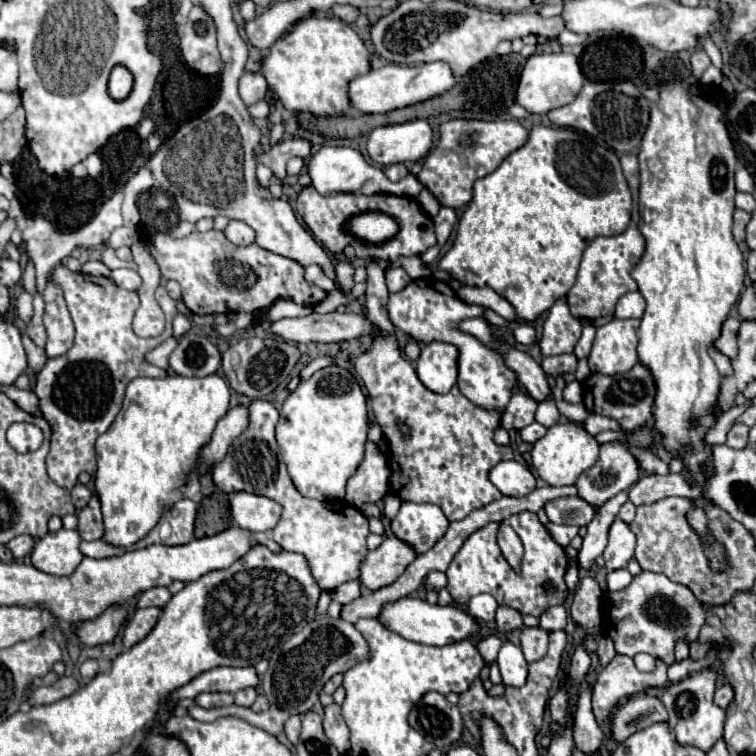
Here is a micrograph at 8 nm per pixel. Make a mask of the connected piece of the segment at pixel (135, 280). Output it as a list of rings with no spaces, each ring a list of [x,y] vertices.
[[[113,269],[109,279],[113,283],[117,283],[121,289],[127,289],[127,291],[137,291],[139,285],[141,285],[141,277],[133,269]]]

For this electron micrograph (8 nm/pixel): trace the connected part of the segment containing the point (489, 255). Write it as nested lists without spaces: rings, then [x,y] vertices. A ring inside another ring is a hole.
[[[533,125],[523,147],[513,151],[493,173],[475,181],[473,199],[461,215],[455,243],[439,261],[439,269],[449,271],[463,285],[495,289],[515,307],[519,319],[533,321],[573,287],[585,247],[597,235],[625,231],[629,213],[631,193],[621,173],[619,157],[611,149],[605,145],[601,149],[579,129]]]

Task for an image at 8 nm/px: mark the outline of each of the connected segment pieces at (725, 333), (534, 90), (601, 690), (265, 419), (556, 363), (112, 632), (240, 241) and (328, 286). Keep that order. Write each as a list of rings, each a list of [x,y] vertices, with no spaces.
[[[727,317],[723,327],[721,327],[721,333],[719,337],[715,339],[715,347],[725,353],[727,357],[733,357],[733,353],[737,353],[737,329],[739,329],[739,323],[735,317]]]
[[[535,53],[527,59],[519,83],[515,101],[525,107],[529,113],[549,113],[551,109],[557,109],[561,105],[567,105],[577,97],[583,85],[583,75],[577,63],[577,57],[571,53]]]
[[[615,655],[615,659],[601,669],[597,683],[593,685],[593,713],[601,723],[621,699],[627,699],[647,687],[663,685],[667,685],[667,665],[661,659],[655,659],[653,673],[641,673],[631,657]]]
[[[251,401],[249,405],[249,427],[241,433],[229,447],[227,457],[219,463],[211,475],[215,485],[225,491],[249,491],[265,495],[283,507],[283,515],[273,529],[273,539],[285,551],[301,553],[309,559],[313,577],[323,591],[335,591],[339,585],[353,581],[361,573],[361,563],[367,555],[367,517],[349,503],[327,503],[303,497],[291,477],[287,475],[279,445],[275,441],[275,425],[279,421],[279,411],[269,401]]]
[[[573,353],[569,355],[555,355],[555,357],[543,357],[541,367],[545,373],[559,375],[559,373],[573,373],[577,367],[577,357]]]
[[[109,607],[101,617],[79,623],[75,627],[75,633],[81,639],[81,643],[85,643],[85,645],[109,643],[115,639],[117,631],[121,629],[125,615],[127,615],[127,611],[123,607]]]
[[[231,221],[231,223],[223,229],[223,235],[225,235],[231,243],[241,245],[241,247],[251,245],[251,243],[255,241],[253,229],[251,229],[249,225],[245,225],[243,221]]]
[[[309,265],[305,267],[305,281],[311,285],[317,285],[323,291],[333,291],[335,283],[329,281],[329,277],[325,277],[325,273],[321,273],[319,265]]]

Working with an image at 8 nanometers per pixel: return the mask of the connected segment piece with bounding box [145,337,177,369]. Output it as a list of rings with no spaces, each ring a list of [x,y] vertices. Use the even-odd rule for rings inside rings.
[[[169,337],[169,339],[163,341],[161,345],[157,345],[153,351],[149,351],[149,353],[145,355],[145,359],[147,359],[149,363],[153,363],[155,367],[167,369],[167,367],[169,367],[169,365],[167,365],[167,359],[169,359],[169,353],[175,349],[175,345],[177,345],[177,341],[175,341],[173,337]]]

